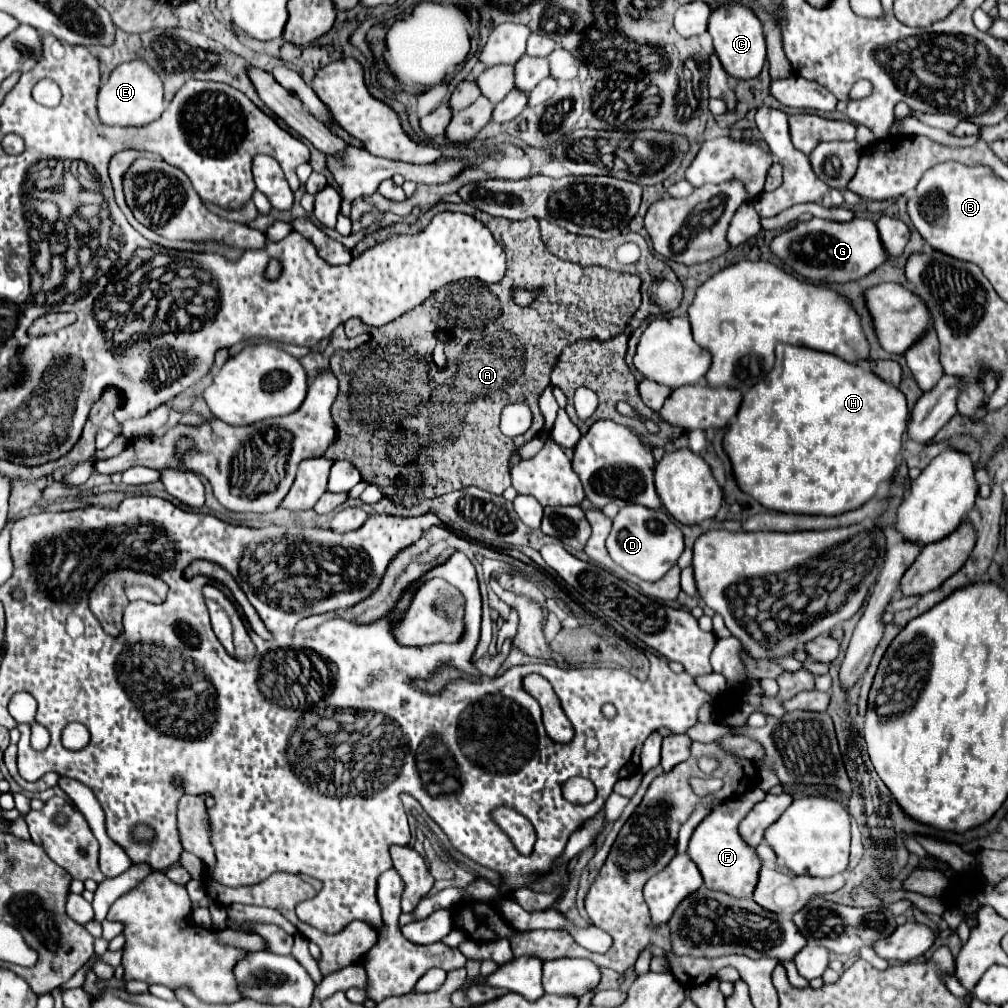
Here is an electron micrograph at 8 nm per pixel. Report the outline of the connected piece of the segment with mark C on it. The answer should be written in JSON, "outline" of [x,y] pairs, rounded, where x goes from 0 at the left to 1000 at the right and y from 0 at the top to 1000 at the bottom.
{"outline":[[[723,3],[709,9],[703,17],[703,35],[707,37],[709,53],[723,76],[747,78],[755,72],[759,63],[759,37],[751,15],[743,7],[735,3]]]}

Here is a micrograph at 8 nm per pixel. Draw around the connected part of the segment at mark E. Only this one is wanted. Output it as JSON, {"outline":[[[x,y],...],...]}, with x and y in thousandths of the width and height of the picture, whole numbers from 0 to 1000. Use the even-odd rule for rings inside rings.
{"outline":[[[128,61],[118,64],[108,78],[98,86],[96,96],[96,112],[100,122],[118,124],[118,126],[142,126],[152,122],[162,114],[167,106],[164,98],[164,86],[160,84],[158,74],[144,61]],[[163,87],[163,94],[162,94]]]}

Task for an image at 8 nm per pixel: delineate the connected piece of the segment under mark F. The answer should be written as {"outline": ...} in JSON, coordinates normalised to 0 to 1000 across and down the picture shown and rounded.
{"outline":[[[749,781],[747,785],[743,785],[731,793],[723,793],[723,795],[715,797],[689,820],[682,846],[688,852],[688,856],[693,860],[697,874],[703,882],[711,882],[711,884],[723,886],[727,890],[745,890],[747,888],[755,854],[749,848],[749,842],[741,840],[739,834],[735,832],[731,818],[747,803],[747,799],[753,797],[757,791],[759,791],[759,787],[753,781]]]}

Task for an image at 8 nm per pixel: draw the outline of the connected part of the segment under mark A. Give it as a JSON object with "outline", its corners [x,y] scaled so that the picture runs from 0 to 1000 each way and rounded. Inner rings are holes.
{"outline":[[[434,201],[430,207],[420,211],[414,221],[395,221],[364,233],[360,239],[356,239],[348,247],[348,253],[356,255],[360,249],[372,245],[374,241],[380,240],[389,232],[413,232],[414,229],[420,227],[420,223],[426,223],[428,217],[438,209],[461,209],[479,220],[503,251],[503,271],[495,281],[487,281],[487,283],[473,281],[473,279],[469,279],[469,281],[457,279],[457,281],[441,283],[441,285],[438,285],[438,289],[430,291],[424,297],[424,301],[418,301],[418,305],[404,309],[402,313],[398,313],[396,316],[392,316],[380,324],[368,324],[356,316],[346,316],[342,320],[342,330],[368,330],[368,336],[350,348],[332,348],[328,354],[328,368],[336,376],[336,392],[328,406],[330,418],[334,422],[334,438],[322,447],[324,455],[342,455],[342,457],[350,459],[356,465],[358,475],[362,479],[374,481],[382,493],[386,493],[388,497],[398,499],[402,503],[426,497],[430,493],[436,493],[436,491],[441,491],[441,489],[447,489],[451,485],[465,483],[465,481],[471,481],[485,489],[497,491],[507,481],[507,469],[505,469],[507,451],[527,434],[535,432],[535,428],[539,424],[539,412],[535,410],[533,396],[539,390],[539,386],[545,384],[547,380],[549,380],[549,384],[555,384],[563,392],[561,408],[564,410],[566,418],[574,424],[576,432],[580,432],[582,426],[590,418],[606,416],[622,426],[628,426],[636,434],[636,438],[646,445],[652,441],[658,443],[660,438],[666,439],[676,434],[678,428],[674,424],[668,424],[668,422],[656,418],[656,414],[652,410],[648,410],[644,404],[640,404],[640,400],[636,398],[634,388],[632,388],[632,378],[620,362],[620,348],[622,348],[624,332],[636,322],[636,318],[642,313],[656,311],[655,305],[646,301],[646,297],[642,293],[642,285],[652,277],[674,279],[672,273],[668,271],[668,267],[664,263],[660,263],[658,259],[654,259],[644,249],[644,245],[636,233],[624,231],[624,239],[630,239],[636,247],[634,261],[626,263],[626,271],[630,271],[630,273],[624,273],[624,271],[614,271],[614,269],[618,269],[618,263],[614,263],[608,253],[610,247],[622,239],[620,233],[614,233],[606,239],[596,239],[590,235],[578,235],[572,231],[564,231],[541,217],[537,217],[535,221],[533,221],[533,217],[507,219],[507,217],[481,213],[481,210],[471,207],[471,205],[465,205],[463,201],[455,201],[455,203]],[[434,328],[441,328],[447,332],[447,338],[441,342],[443,344],[441,350],[443,350],[443,358],[445,358],[443,368],[436,368],[428,356],[428,350],[434,342]],[[572,384],[582,384],[582,386],[590,388],[594,394],[594,404],[590,406],[586,416],[578,418],[570,410],[568,392],[570,392]],[[513,398],[523,400],[527,404],[529,420],[521,428],[521,432],[503,434],[495,426],[495,412],[497,412],[499,404],[503,404],[505,400],[513,400]],[[614,398],[624,400],[640,416],[650,418],[654,422],[654,430],[642,428],[642,424],[636,416],[616,412],[610,404]]]}

